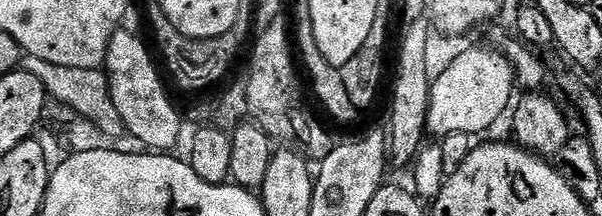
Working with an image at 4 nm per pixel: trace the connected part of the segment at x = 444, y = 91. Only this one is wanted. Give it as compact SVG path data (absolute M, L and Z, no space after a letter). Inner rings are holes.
M471 46L465 54L460 54L438 81L432 83L430 108L426 116L426 129L437 136L473 136L476 132L485 132L501 115L510 111L514 103L513 88L515 77L513 63L506 58L504 51L492 52L489 48Z

